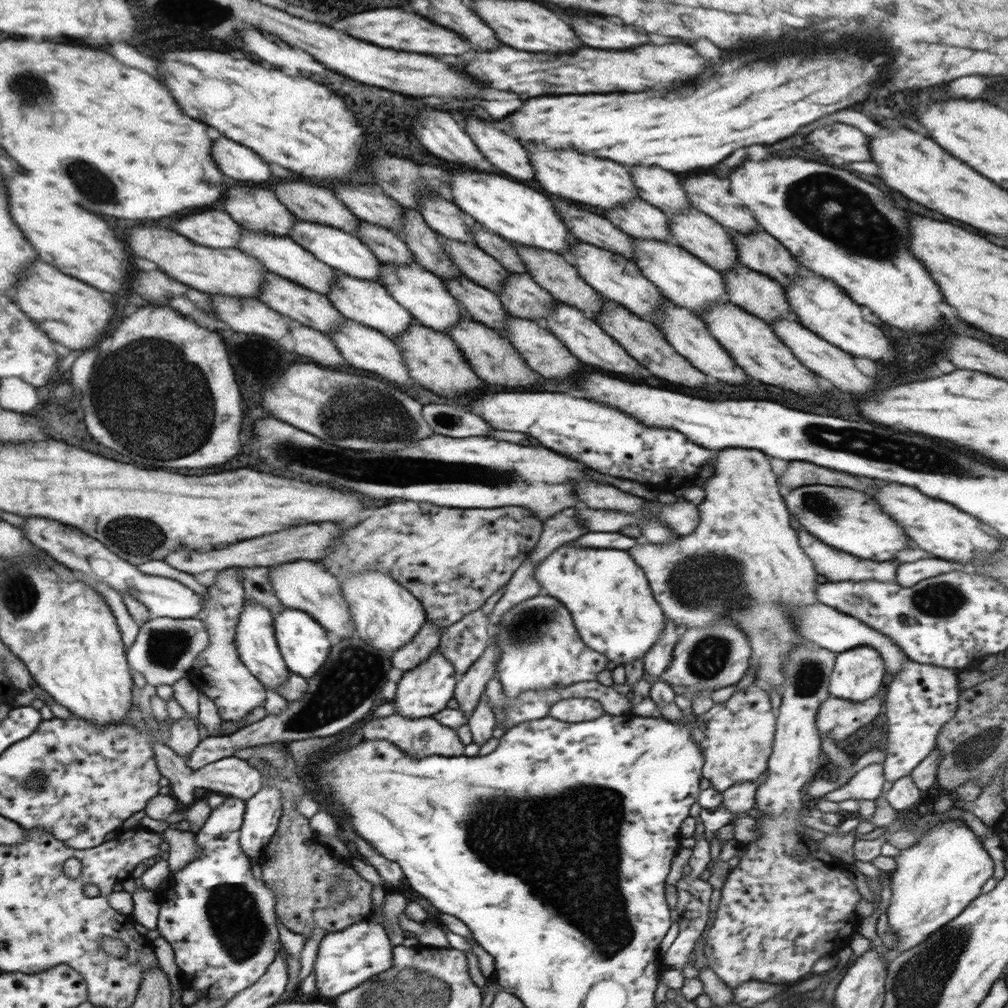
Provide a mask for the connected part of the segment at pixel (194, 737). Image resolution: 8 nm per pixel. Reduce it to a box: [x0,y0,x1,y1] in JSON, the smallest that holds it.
[165,714,201,755]

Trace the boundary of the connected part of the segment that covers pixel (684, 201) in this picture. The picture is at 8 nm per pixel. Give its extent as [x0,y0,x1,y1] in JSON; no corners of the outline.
[630,164,692,215]

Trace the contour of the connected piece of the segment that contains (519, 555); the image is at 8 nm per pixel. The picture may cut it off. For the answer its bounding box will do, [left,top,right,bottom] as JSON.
[319,502,544,632]

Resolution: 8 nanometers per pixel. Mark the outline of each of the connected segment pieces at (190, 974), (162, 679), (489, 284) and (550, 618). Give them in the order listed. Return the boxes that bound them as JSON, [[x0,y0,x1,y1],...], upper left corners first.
[[157,796,282,1001],[127,617,210,687],[439,235,510,293],[491,596,609,698]]

